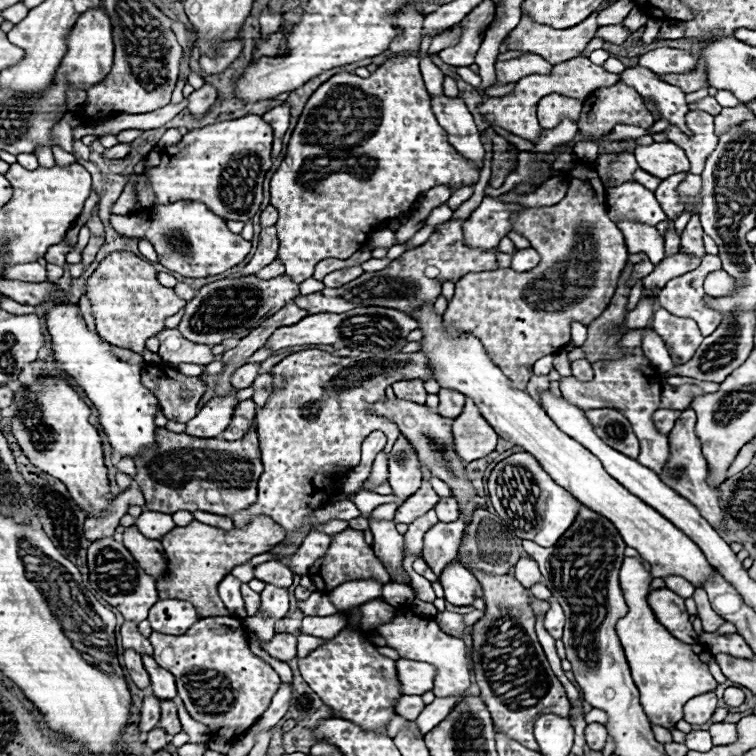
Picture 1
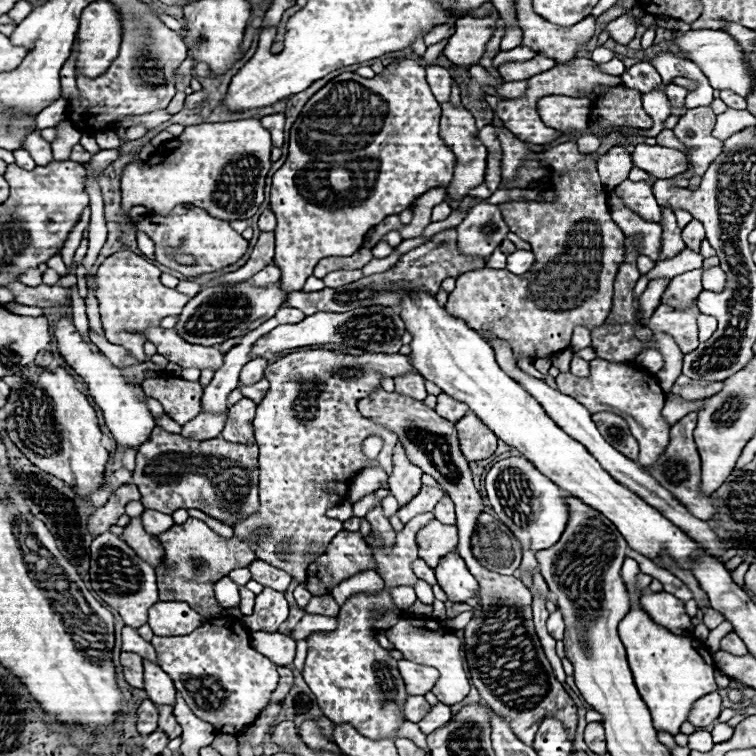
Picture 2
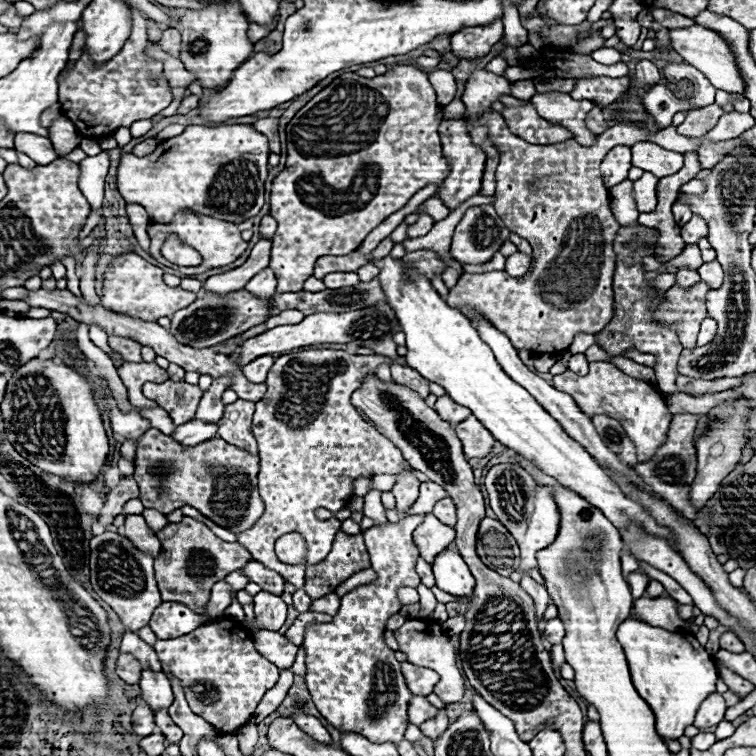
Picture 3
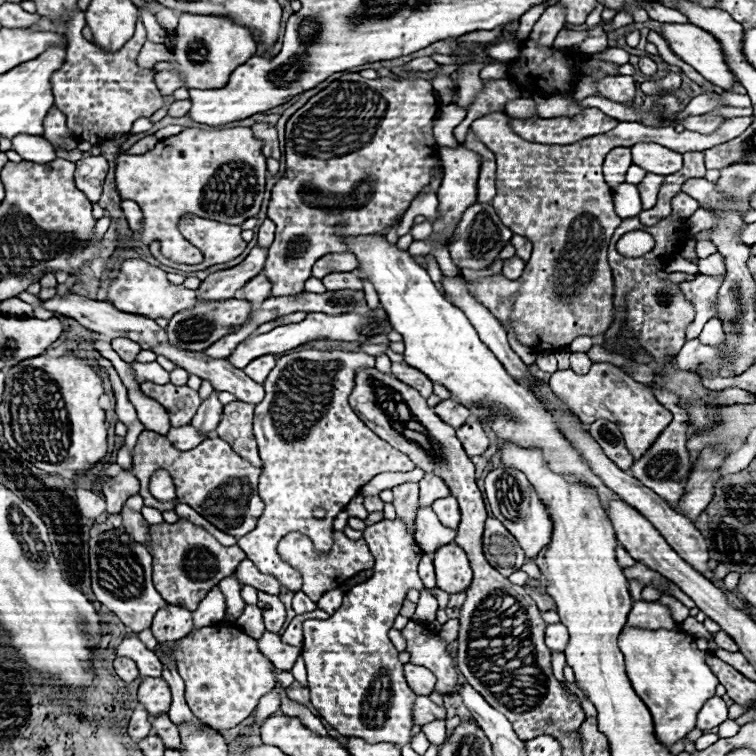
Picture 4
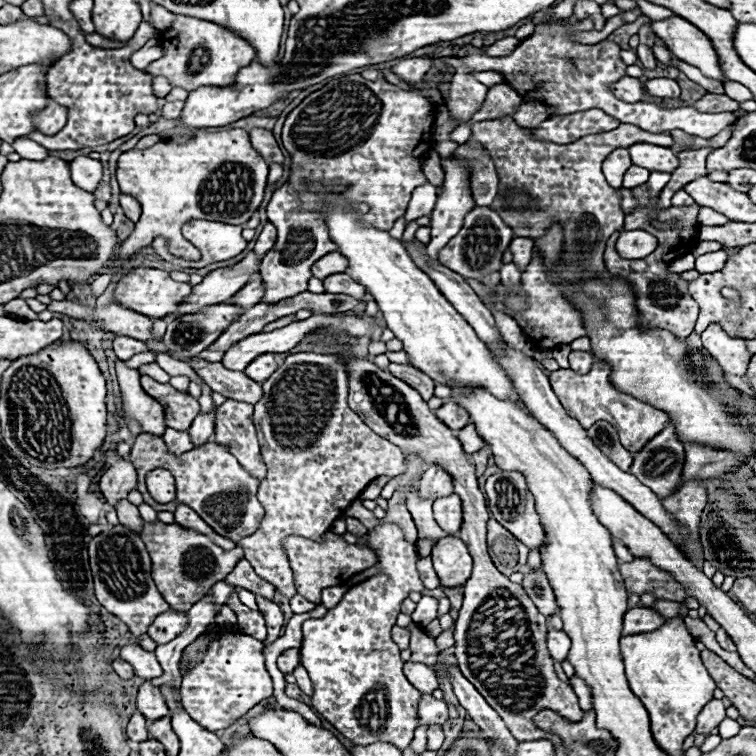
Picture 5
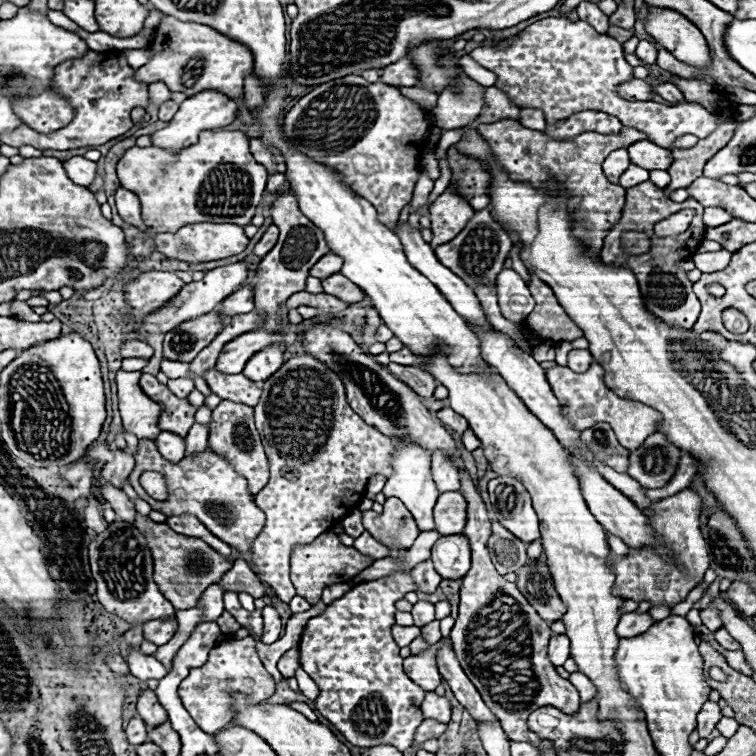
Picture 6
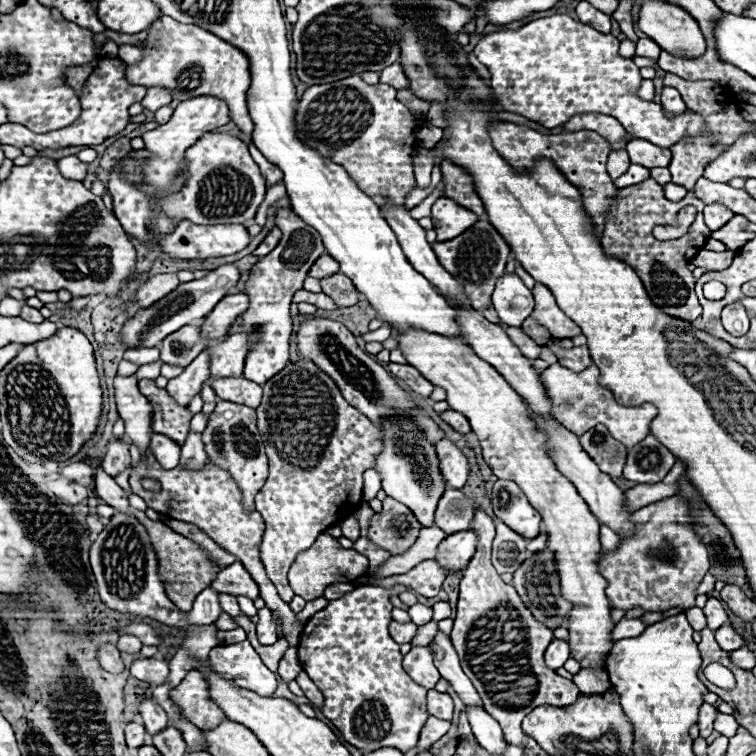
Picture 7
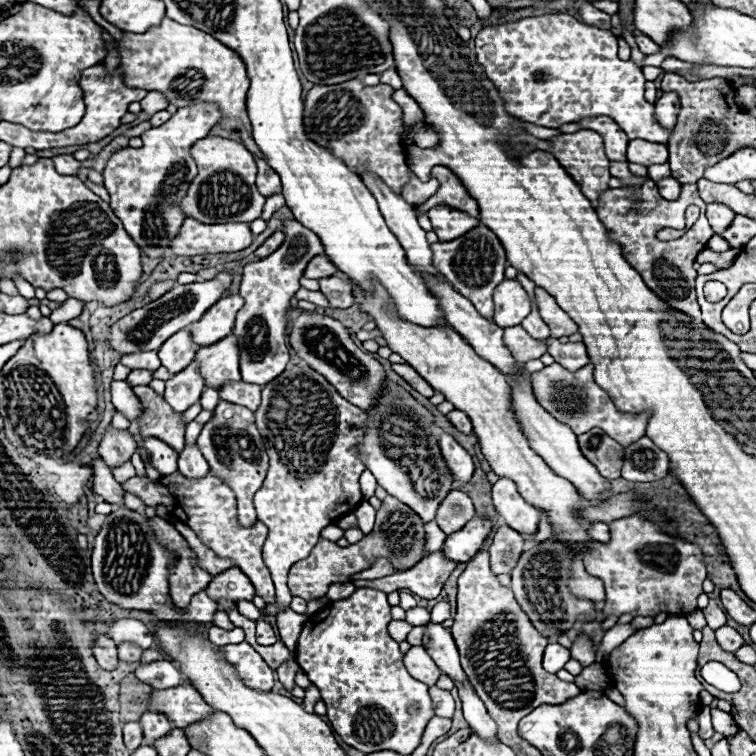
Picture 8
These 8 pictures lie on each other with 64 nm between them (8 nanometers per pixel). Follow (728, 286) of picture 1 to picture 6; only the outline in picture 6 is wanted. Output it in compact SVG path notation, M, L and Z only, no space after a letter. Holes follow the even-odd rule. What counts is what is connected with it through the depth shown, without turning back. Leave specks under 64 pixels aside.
M718 250L718 252L704 252L704 254L694 254L694 264L700 272L712 272L712 270L720 270L728 264L728 258L732 254L726 250Z

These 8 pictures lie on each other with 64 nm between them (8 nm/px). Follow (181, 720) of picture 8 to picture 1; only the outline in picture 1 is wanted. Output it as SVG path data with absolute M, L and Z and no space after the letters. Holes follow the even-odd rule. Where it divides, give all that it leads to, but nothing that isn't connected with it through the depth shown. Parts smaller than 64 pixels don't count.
M206 616L206 618L200 618L184 634L172 636L172 634L152 632L150 640L152 640L152 646L154 646L156 662L160 662L160 666L164 666L166 670L170 670L174 674L176 686L178 686L178 696L182 698L182 702L184 702L186 710L190 712L190 716L196 722L208 726L210 734L216 736L216 738L234 740L234 738L242 736L264 714L264 710L270 706L270 700L272 700L272 696L276 694L276 690L280 686L280 678L272 670L272 666L268 666L264 660L260 660L258 656L254 656L250 652L246 632L244 632L244 626L242 626L240 618L234 618L234 616Z

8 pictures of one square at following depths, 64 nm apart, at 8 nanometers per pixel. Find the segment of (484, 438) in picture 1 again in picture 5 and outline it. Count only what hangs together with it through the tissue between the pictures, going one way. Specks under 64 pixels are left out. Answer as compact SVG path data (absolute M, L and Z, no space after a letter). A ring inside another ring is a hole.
M472 422L458 432L458 440L462 442L462 446L464 446L464 450L468 454L474 454L474 452L478 452L478 450L482 450L486 446L486 442L482 440L482 436L478 434L478 430L476 430L476 426Z

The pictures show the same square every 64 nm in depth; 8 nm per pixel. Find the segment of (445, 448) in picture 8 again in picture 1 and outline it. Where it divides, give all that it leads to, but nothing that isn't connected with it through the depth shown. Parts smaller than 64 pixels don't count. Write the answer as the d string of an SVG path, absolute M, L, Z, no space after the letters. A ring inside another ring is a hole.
M423 480L422 488L416 494L412 494L402 506L398 506L394 522L396 524L410 524L416 518L424 516L428 510L432 510L438 500L440 500L440 496L436 494L434 488L427 481Z

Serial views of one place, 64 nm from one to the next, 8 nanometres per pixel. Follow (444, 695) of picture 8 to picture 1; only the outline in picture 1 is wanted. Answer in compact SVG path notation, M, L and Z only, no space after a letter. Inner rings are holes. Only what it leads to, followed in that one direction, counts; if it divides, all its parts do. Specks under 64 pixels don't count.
M400 696L394 704L394 710L398 716L406 718L406 720L416 720L416 716L420 714L420 710L424 708L424 702L420 696Z

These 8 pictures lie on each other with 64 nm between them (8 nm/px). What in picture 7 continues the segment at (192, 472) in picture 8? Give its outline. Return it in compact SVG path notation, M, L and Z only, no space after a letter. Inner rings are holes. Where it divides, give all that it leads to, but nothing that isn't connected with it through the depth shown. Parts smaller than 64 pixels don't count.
M190 432L186 442L182 444L182 454L180 454L180 464L188 468L200 468L208 460L204 452L204 442L202 436L196 432Z

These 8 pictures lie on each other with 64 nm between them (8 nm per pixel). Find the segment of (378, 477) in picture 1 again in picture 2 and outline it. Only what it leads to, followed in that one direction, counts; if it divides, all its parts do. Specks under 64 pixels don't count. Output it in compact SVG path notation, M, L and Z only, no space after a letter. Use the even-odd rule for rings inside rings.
M367 468L350 485L346 498L354 504L362 496L374 493L387 479L388 475L381 468Z

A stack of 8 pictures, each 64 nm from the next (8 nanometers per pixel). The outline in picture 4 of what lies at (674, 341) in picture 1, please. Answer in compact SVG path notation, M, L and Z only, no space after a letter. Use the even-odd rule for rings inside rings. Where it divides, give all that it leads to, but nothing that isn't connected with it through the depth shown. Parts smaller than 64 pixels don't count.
M696 276L692 282L682 282L678 288L682 290L684 298L692 302L694 306L694 320L686 326L686 340L694 340L700 336L700 330L708 318L716 318L716 308L712 302L716 302L716 290L720 288L722 276L720 278L710 278L710 276Z

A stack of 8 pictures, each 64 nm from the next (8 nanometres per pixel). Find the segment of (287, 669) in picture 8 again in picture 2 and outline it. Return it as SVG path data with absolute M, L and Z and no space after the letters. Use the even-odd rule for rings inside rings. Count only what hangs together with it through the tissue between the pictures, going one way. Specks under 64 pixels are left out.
M266 632L252 634L252 646L278 666L292 664L294 656L296 656L296 640L292 636L284 636L278 632L274 632L274 634L266 634Z

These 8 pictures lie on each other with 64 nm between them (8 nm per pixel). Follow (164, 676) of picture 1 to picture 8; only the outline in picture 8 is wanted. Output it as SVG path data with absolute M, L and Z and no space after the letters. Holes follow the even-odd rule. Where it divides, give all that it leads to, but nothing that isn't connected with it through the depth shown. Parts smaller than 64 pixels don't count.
M146 710L140 718L140 724L144 728L144 744L152 744L156 738L168 734L172 730L172 724L170 720L164 716L164 714L158 714L158 712L152 712L152 710Z

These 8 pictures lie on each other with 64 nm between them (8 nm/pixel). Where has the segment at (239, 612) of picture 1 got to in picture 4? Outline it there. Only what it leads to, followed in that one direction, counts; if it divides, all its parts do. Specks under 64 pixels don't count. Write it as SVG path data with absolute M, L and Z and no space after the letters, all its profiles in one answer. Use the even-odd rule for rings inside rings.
M214 586L194 612L194 630L198 630L200 626L212 626L220 622L224 618L224 610L226 610L224 594L220 592L218 586Z

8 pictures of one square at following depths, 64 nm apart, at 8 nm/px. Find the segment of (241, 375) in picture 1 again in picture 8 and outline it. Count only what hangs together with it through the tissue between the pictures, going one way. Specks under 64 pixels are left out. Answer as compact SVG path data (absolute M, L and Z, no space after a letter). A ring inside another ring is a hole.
M284 220L284 242L278 250L274 250L270 256L252 262L244 266L244 276L240 284L240 296L244 298L244 310L236 316L234 332L240 342L240 372L242 380L250 384L272 382L276 374L282 374L288 364L288 346L286 346L286 312L290 308L290 300L300 290L300 278L304 276L304 270L308 262L324 254L320 238L304 228L296 220Z

